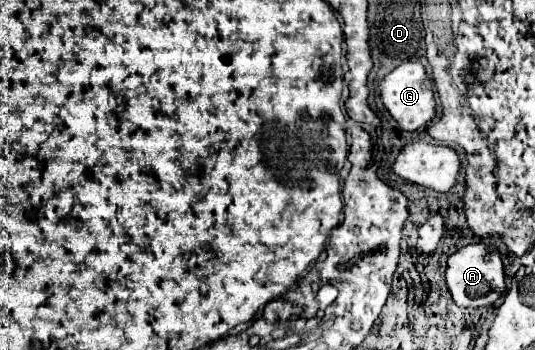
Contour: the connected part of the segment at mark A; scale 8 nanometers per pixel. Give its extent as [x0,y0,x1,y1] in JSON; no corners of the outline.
[446,243,506,307]

